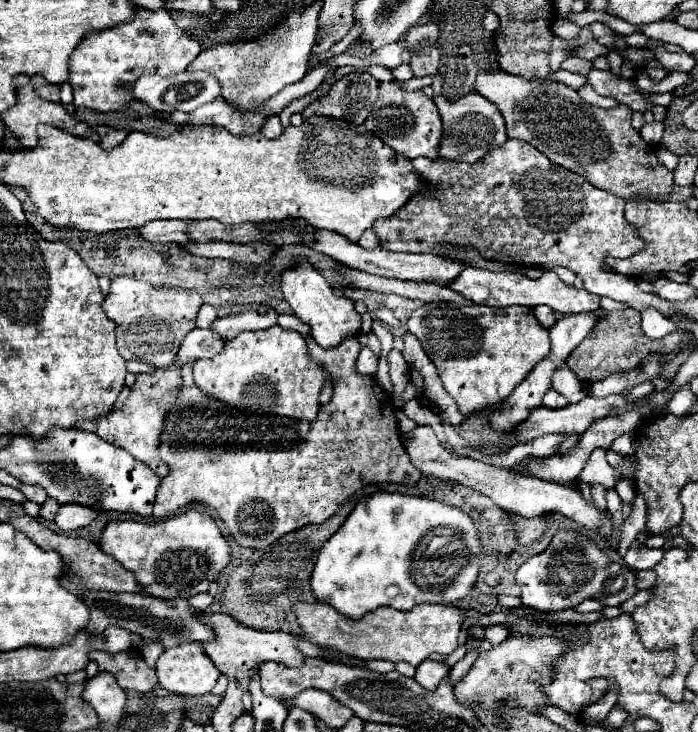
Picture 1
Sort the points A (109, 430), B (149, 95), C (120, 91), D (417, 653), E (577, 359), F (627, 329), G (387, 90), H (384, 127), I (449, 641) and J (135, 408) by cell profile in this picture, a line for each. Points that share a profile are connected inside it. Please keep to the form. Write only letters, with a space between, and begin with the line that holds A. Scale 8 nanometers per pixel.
A J
B
C
D I
E F
G H

